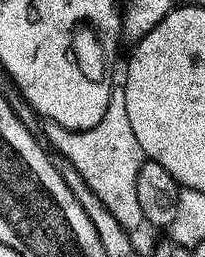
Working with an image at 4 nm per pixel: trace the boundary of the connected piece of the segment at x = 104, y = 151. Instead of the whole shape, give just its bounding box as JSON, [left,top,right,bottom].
[45,92,148,231]

